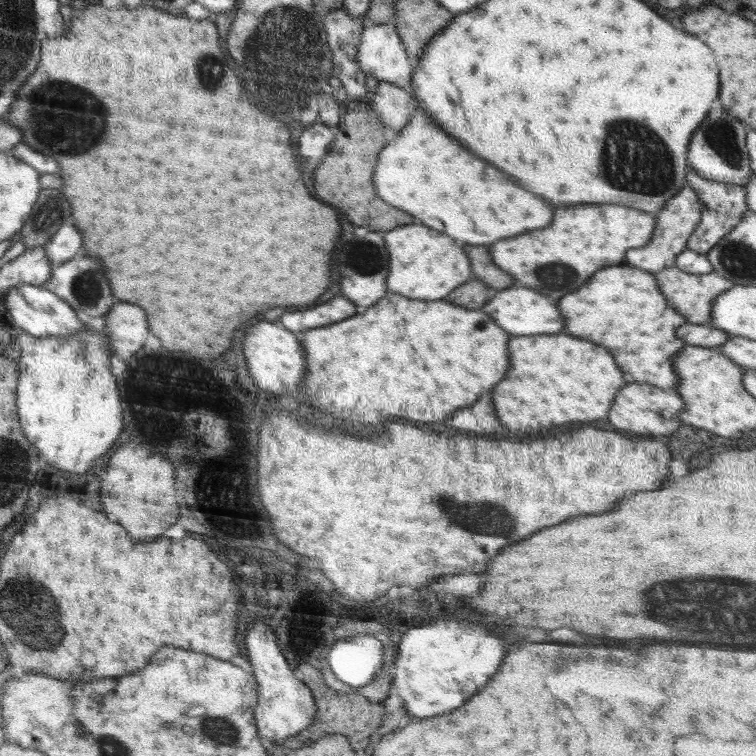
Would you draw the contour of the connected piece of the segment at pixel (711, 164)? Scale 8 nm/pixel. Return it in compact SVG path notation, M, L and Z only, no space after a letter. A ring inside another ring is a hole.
M712 110L698 126L690 140L687 158L696 174L716 182L732 183L745 186L754 175L746 148L748 128L738 117L730 116L726 110Z

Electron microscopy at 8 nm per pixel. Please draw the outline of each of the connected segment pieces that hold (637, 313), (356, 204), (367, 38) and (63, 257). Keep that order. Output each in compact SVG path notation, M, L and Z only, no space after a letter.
M626 264L609 266L596 274L596 280L592 276L576 292L564 296L560 300L558 309L560 309L562 318L565 321L564 327L569 328L570 335L588 338L588 340L612 350L612 354L616 358L616 364L622 368L624 373L632 375L634 383L654 385L659 389L667 390L673 390L678 386L679 381L678 377L676 377L676 371L672 367L672 358L676 352L686 346L682 339L676 337L677 328L686 321L684 315L678 313L668 303L664 293L660 293L655 273Z
M362 106L357 110L344 109L342 121L335 129L332 150L328 152L328 158L322 162L320 172L316 170L314 174L314 192L316 192L316 198L320 198L320 202L328 202L328 206L336 206L340 214L346 214L348 222L356 226L370 226L372 230L388 232L415 221L408 212L396 210L384 204L382 198L378 198L374 192L374 186L372 186L374 168L377 165L380 150L387 143L384 137L386 126L382 125L381 120L370 106Z
M367 25L360 34L356 62L366 76L409 88L415 66L410 62L394 25Z
M64 224L46 244L42 245L54 266L70 261L82 246L82 234L76 226Z

